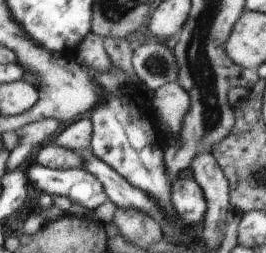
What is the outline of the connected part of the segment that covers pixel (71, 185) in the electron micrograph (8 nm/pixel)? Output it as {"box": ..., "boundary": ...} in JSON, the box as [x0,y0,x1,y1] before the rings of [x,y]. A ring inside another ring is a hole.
{"box":[27,163,108,212],"boundary":[[[35,163],[27,177],[38,193],[67,197],[73,204],[92,212],[108,201],[103,185],[84,168],[57,170]]]}

